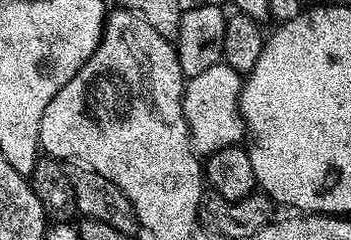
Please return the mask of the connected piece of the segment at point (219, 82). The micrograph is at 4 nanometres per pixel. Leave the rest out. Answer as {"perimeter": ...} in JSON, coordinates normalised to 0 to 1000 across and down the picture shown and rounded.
{"perimeter":[[[644,267],[595,279],[575,313],[533,325],[524,358],[524,475],[547,617],[570,646],[632,629],[632,613],[681,604],[698,583],[695,483],[684,475],[689,313]]]}

